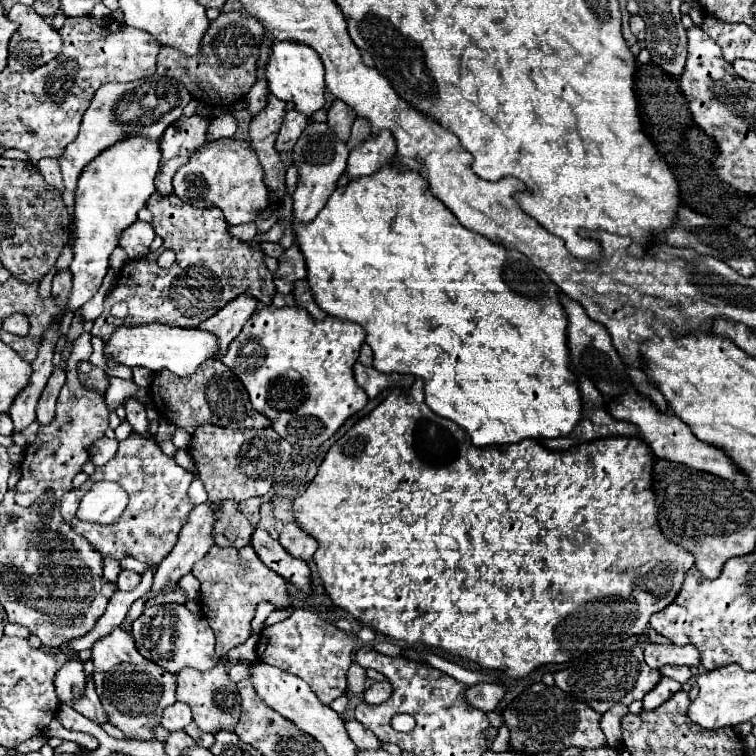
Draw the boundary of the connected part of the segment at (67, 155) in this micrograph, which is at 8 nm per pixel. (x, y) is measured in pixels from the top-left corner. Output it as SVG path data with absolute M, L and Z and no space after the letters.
M159 74L141 78L137 82L101 86L83 114L79 136L65 148L63 156L59 158L59 166L63 172L63 186L65 186L63 202L69 208L73 206L73 192L75 192L79 174L93 158L97 158L97 154L101 154L109 146L129 136L143 136L143 138L149 138L151 142L157 142L161 134L165 132L165 128L177 118L181 118L183 108L187 106L189 100L191 100L191 94L185 90L185 86L181 86L181 82L159 76Z

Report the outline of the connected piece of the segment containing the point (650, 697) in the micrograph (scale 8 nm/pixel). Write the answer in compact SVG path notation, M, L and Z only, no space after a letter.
M661 678L661 682L649 692L649 694L645 694L645 698L643 698L643 708L645 710L655 710L655 708L659 708L663 702L667 702L669 700L669 696L671 694L675 694L677 690L681 690L681 684L679 682L673 682L671 678Z

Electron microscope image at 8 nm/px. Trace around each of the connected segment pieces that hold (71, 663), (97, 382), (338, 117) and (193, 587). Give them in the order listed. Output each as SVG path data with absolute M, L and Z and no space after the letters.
M63 642L63 650L67 656L67 662L55 674L55 686L57 686L59 702L71 706L73 698L81 694L81 686L85 686L85 670L79 654L69 648L69 642Z
M93 366L91 372L79 372L79 380L83 386L89 386L91 390L97 390L97 392L107 390L107 374L97 366Z
M333 100L333 102L331 102L331 108L329 108L329 112L327 112L327 124L329 124L329 128L335 132L335 136L337 136L341 142L347 142L347 140L349 140L353 122L355 122L353 110L347 108L345 102Z
M192 573L185 575L178 584L181 587L186 596L187 600L198 600L199 599L199 592L200 592L200 583L199 581L193 576Z

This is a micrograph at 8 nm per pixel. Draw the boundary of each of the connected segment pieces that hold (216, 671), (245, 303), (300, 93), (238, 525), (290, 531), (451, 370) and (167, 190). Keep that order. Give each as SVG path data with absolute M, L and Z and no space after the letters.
M219 660L211 670L199 672L193 668L183 668L177 674L177 700L185 702L193 710L193 720L203 732L215 734L217 730L233 730L235 724L239 722L239 708L241 700L237 694L235 682L227 678L227 664L225 660Z
M239 294L237 298L227 302L217 314L207 318L199 328L217 334L217 338L221 338L221 354L225 354L231 340L241 332L245 322L257 310L257 304L257 298L249 294Z
M275 40L265 66L265 78L269 82L269 92L279 100L293 102L295 108L307 116L321 110L325 104L325 82L323 82L323 62L319 54L307 44L293 40Z
M219 500L215 508L215 526L213 540L217 546L247 546L251 542L253 526L245 518L245 514L237 508L235 500Z
M295 522L287 524L279 536L279 542L281 546L295 558L301 558L305 562L309 562L317 550L317 542L305 534Z
M389 166L385 170L379 170L377 174L355 178L345 188L337 188L325 208L315 216L315 220L309 226L297 228L297 244L305 256L307 262L307 280L311 284L313 296L319 302L321 310L327 314L339 318L357 322L367 330L367 344L373 350L373 368L381 370L385 374L389 372L401 372L401 374L415 374L425 382L425 404L443 418L449 418L457 422L473 440L475 446L501 446L501 444L515 444L525 438L565 438L571 434L571 430L579 424L583 414L581 394L579 394L579 382L575 374L571 372L569 362L569 346L567 346L567 312L561 304L561 290L557 288L551 278L535 268L529 258L521 252L507 250L499 244L493 244L483 234L477 234L453 216L453 212L447 206L441 206L433 194L429 194L429 188L425 186L425 180L413 172L413 170L401 170L395 166Z
M173 158L173 160L169 160L169 162L159 170L157 182L155 182L159 194L163 194L163 196L169 196L169 194L171 194L171 190L173 190L171 178L173 178L173 174L177 172L177 168L183 166L185 162L187 162L187 158Z

